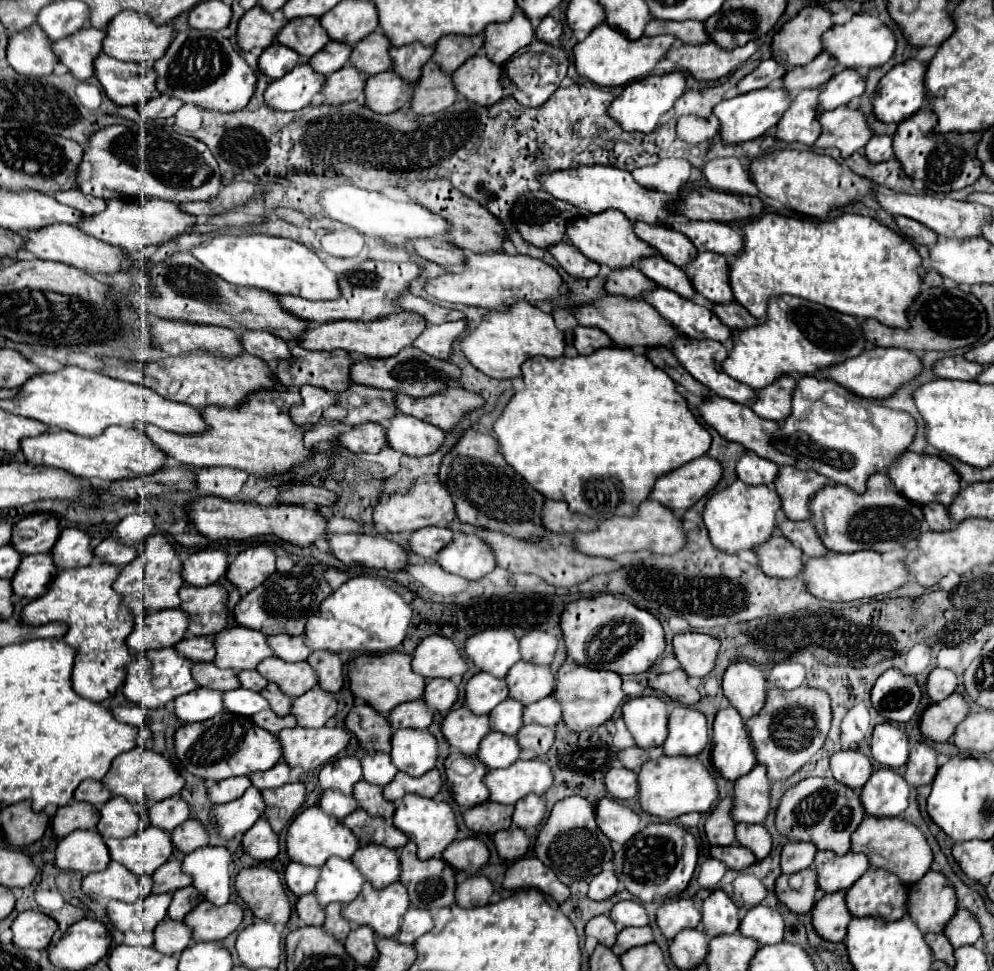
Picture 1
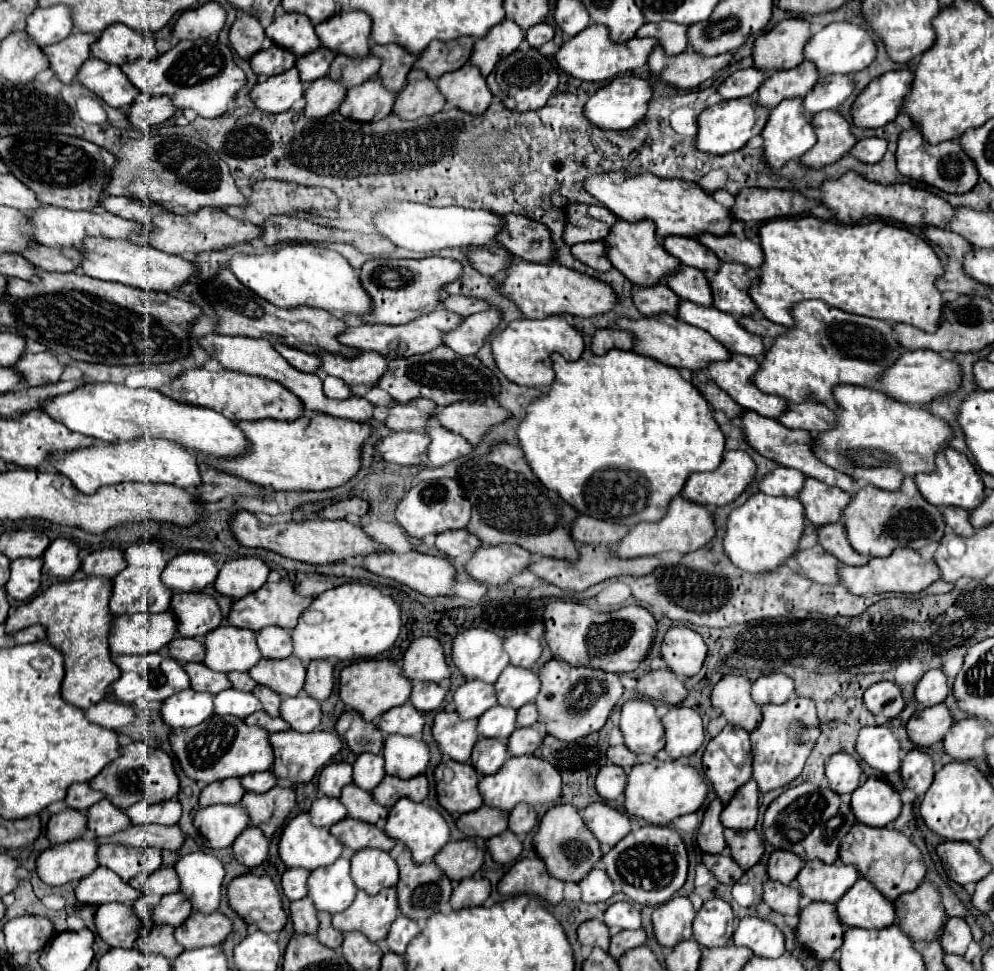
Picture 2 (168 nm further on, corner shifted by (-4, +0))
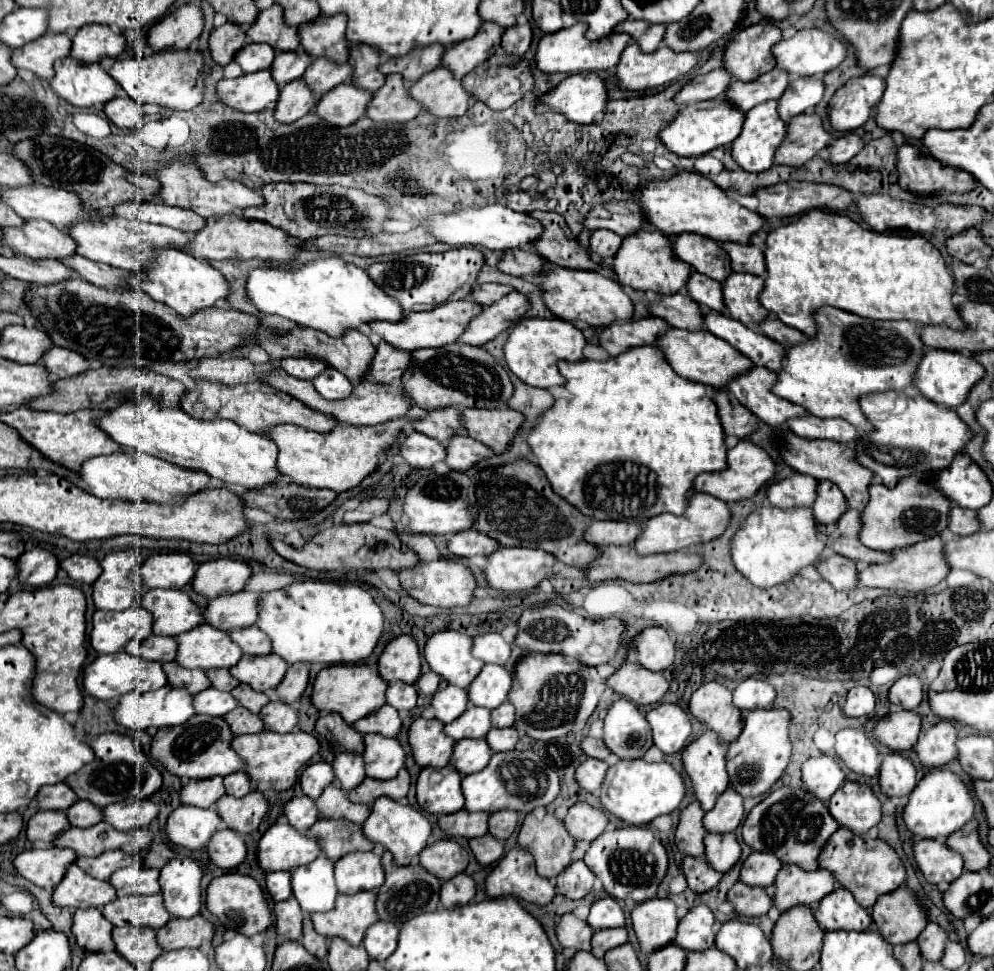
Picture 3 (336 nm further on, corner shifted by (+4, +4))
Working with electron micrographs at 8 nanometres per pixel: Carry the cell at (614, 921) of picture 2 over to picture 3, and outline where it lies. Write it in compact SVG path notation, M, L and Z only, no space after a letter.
M605 897L591 905L591 913L587 921L591 927L595 927L595 931L607 929L607 927L625 927L625 913L617 903L617 899Z

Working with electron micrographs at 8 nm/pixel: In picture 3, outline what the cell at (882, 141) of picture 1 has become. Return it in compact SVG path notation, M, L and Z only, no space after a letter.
M847 133L843 137L837 137L831 145L829 145L829 151L831 151L831 163L847 163L851 161L855 155L861 153L861 149L865 147L865 141L855 135L855 133Z

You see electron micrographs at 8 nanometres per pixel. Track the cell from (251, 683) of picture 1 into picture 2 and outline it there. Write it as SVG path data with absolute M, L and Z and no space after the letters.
M233 671L233 673L227 673L227 677L229 677L231 685L233 685L235 689L239 689L239 691L253 691L253 687L257 685L257 683L249 677L249 673L237 673L237 671Z

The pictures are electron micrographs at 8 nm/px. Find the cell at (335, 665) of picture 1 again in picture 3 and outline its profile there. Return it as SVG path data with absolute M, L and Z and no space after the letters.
M293 663L289 665L285 679L281 681L281 701L283 703L297 703L303 695L303 691L309 685L309 665L307 663Z

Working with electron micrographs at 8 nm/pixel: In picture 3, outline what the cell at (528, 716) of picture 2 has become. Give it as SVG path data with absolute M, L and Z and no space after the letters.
M509 701L493 709L493 727L513 727L513 723L515 723L515 707Z

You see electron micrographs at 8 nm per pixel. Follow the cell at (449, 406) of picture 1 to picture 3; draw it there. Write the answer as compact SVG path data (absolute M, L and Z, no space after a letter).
M463 409L461 427L475 441L491 447L495 453L503 453L519 429L523 415L513 409Z

